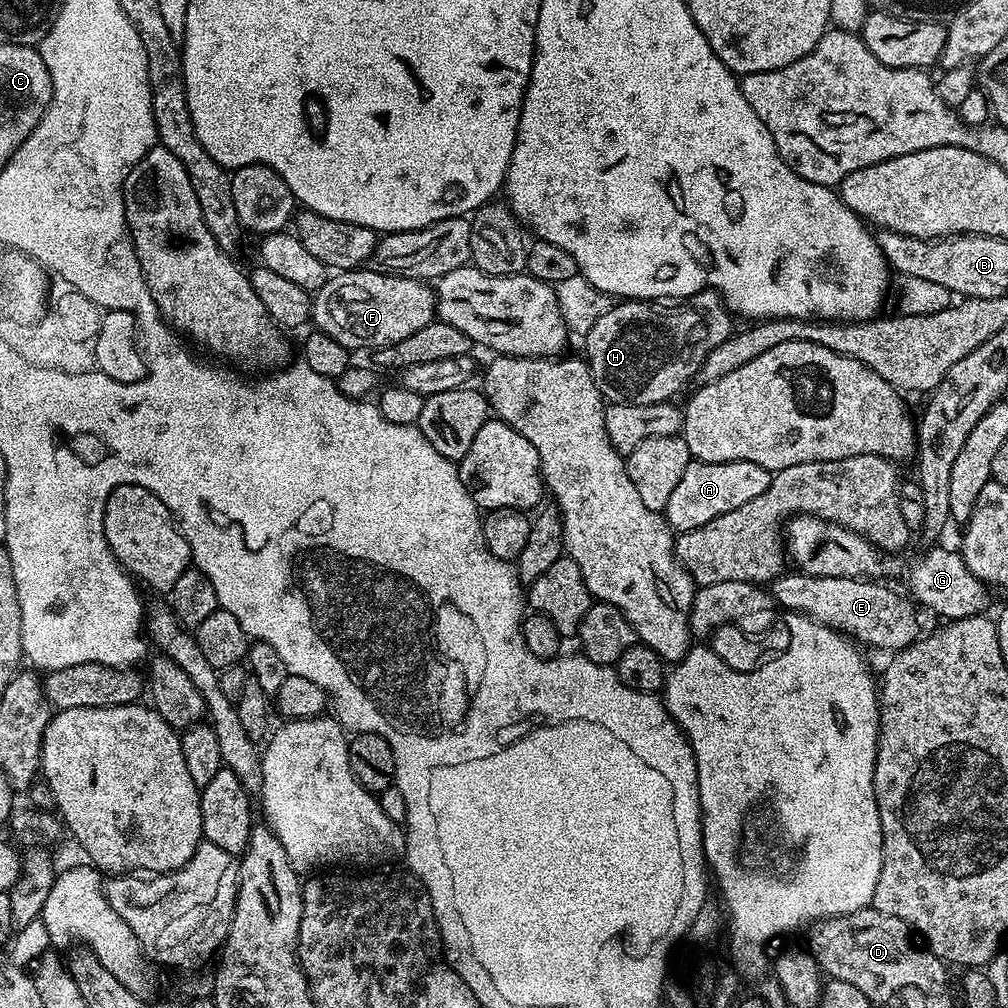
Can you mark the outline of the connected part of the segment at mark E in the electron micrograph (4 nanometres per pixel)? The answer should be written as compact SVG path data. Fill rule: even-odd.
M792 570L787 574L781 574L776 577L775 580L771 581L770 584L770 596L773 601L776 600L785 608L785 613L788 614L799 614L801 616L809 616L814 622L818 622L822 626L827 628L833 628L835 632L842 632L846 636L851 636L853 640L859 642L861 645L867 646L867 644L873 644L876 648L881 648L882 651L888 652L887 654L895 654L901 652L903 648L908 648L910 645L916 643L922 635L922 629L920 629L920 624L916 621L916 612L918 613L918 608L915 603L907 595L899 596L892 588L887 588L886 585L880 584L884 582L877 582L872 578L861 578L855 580L854 578L826 578L825 576L808 576L806 573L799 570Z

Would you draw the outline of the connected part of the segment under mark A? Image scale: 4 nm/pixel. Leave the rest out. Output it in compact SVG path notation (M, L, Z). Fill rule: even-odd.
M693 460L686 466L678 486L670 493L670 502L666 502L663 517L669 529L677 533L689 532L698 526L706 526L714 518L722 514L730 514L730 510L738 510L738 506L746 506L753 498L758 498L766 486L770 486L773 473L758 466L754 462L702 462Z

